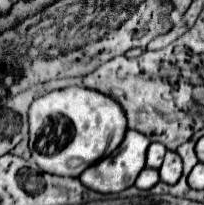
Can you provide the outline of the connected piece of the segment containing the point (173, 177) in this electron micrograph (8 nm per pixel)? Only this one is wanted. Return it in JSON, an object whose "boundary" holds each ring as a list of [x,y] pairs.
{"boundary":[[[166,151],[164,163],[162,163],[162,167],[158,171],[160,171],[160,181],[174,185],[182,175],[182,159],[178,157],[178,153]]]}

